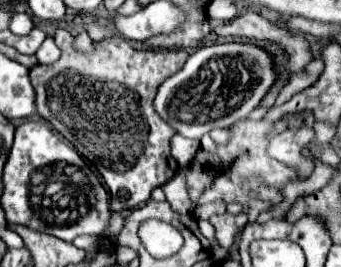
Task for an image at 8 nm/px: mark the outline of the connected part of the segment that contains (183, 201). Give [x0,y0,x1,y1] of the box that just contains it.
[163,170,193,214]

